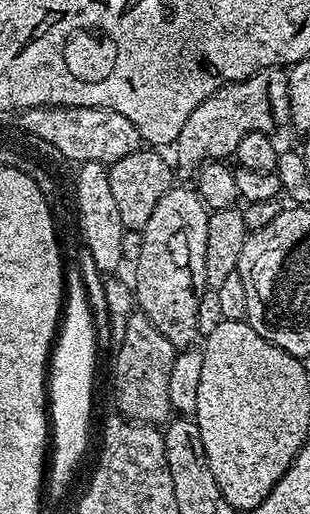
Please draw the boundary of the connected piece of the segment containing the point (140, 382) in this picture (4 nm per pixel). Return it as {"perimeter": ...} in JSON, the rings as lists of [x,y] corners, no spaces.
{"perimeter":[[[136,310],[129,318],[129,327],[125,330],[125,339],[121,341],[121,346],[114,349],[115,355],[115,404],[120,413],[126,419],[136,421],[141,424],[154,424],[163,426],[172,419],[173,409],[169,402],[169,374],[173,370],[175,361],[175,347],[149,322],[145,313]]]}

